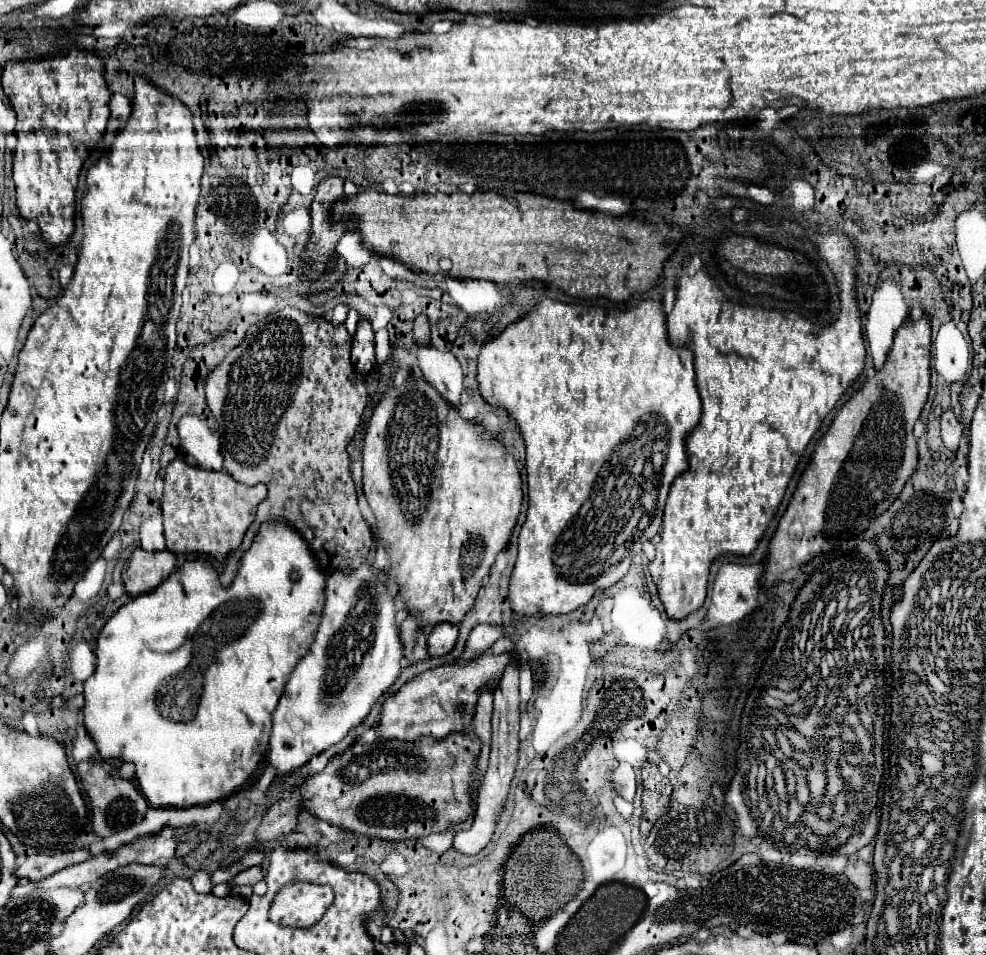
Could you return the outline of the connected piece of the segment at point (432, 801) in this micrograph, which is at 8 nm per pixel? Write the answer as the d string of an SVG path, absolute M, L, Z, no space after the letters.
M450 733L444 739L418 739L418 741L376 741L372 745L354 743L346 753L334 755L322 773L306 781L304 807L318 819L340 825L346 831L386 841L422 839L430 833L442 833L456 823L462 823L472 813L474 791L474 765L480 753L478 737L468 733Z

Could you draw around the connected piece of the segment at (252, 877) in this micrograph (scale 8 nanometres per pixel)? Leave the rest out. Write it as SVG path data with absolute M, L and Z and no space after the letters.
M250 867L250 869L242 871L240 875L236 875L236 879L230 881L230 887L234 887L234 885L250 885L250 887L252 887L252 885L258 883L260 879L264 879L262 867Z

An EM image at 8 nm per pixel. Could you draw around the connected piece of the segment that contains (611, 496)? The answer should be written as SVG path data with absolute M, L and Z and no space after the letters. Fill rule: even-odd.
M542 297L540 303L536 305L536 309L532 309L528 313L528 317L508 325L504 329L504 333L500 337L496 337L494 341L486 343L478 355L478 385L480 385L480 395L482 399L492 405L492 407L500 407L504 409L518 425L522 437L524 437L524 447L526 447L526 471L528 471L528 517L520 529L520 543L518 543L518 559L516 559L516 565L514 565L514 571L512 571L512 577L510 577L510 589L508 589L508 601L510 601L510 607L512 607L512 613L516 619L522 619L522 617L546 617L546 615L564 615L564 613L572 613L576 611L578 607L586 605L596 593L608 589L610 585L618 583L626 573L628 573L628 563L640 553L642 549L642 543L652 539L660 529L658 525L662 525L662 515L664 515L664 505L666 505L666 497L668 497L668 491L670 491L670 485L672 481L684 473L690 463L688 463L688 455L686 455L686 437L696 429L698 421L700 421L700 411L702 411L702 405L700 405L700 395L698 395L698 389L696 389L696 383L694 383L694 367L692 367L692 353L688 353L688 349L676 349L672 345L668 345L666 341L666 329L664 329L664 311L662 311L662 303L656 303L656 301L642 301L636 309L626 309L625 305L615 304L612 301L612 309L602 309L602 307L582 307L582 305L571 305L565 303L558 303L558 301L552 301L548 297ZM646 475L650 475L650 493L644 491L644 481L646 481Z

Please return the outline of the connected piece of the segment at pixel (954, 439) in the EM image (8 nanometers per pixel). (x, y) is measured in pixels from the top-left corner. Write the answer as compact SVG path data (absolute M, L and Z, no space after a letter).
M946 411L942 415L942 423L940 423L940 433L942 433L942 443L946 445L946 449L956 451L960 445L960 435L962 435L962 423L956 419L956 415L952 411Z

